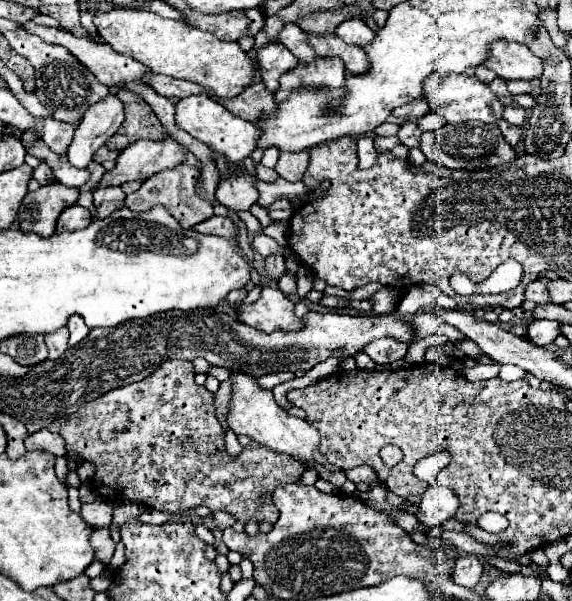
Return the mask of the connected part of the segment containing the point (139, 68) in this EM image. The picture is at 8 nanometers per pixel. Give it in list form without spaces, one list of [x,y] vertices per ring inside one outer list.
[[[27,21],[23,27],[25,27],[29,33],[39,35],[39,37],[41,37],[43,41],[47,41],[47,43],[55,43],[55,45],[59,43],[61,47],[69,49],[101,83],[105,83],[105,85],[109,85],[109,87],[111,87],[111,85],[131,83],[131,81],[147,83],[145,79],[149,79],[149,77],[153,75],[151,69],[143,67],[143,63],[131,59],[129,55],[119,55],[119,53],[115,53],[111,47],[107,47],[107,43],[91,41],[91,39],[87,39],[87,37],[75,37],[75,35],[71,35],[71,33],[67,33],[67,31],[61,31],[61,29],[55,29],[55,27],[43,27],[43,25],[37,25],[37,23],[33,23],[33,21]]]

